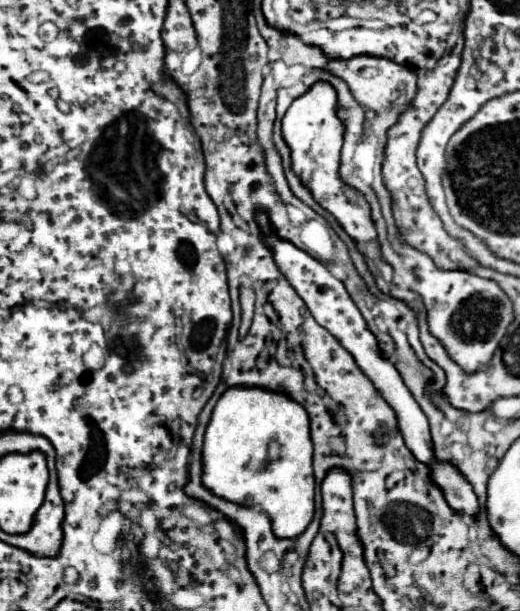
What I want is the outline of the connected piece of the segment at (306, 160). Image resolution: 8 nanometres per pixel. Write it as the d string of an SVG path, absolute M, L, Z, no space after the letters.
M324 81L312 85L308 93L294 99L294 103L288 107L286 115L282 117L282 137L290 149L292 171L298 175L302 185L310 189L316 203L320 203L330 215L334 215L334 219L342 225L342 229L356 241L356 247L364 255L366 267L374 275L378 289L388 297L396 297L404 301L408 307L422 307L420 297L416 293L400 291L392 283L392 267L382 261L380 247L376 241L376 229L368 211L368 203L358 191L352 191L352 187L344 187L344 183L340 183L338 167L340 167L340 147L342 147L344 125L336 117L336 107L338 107L336 91L332 85Z

